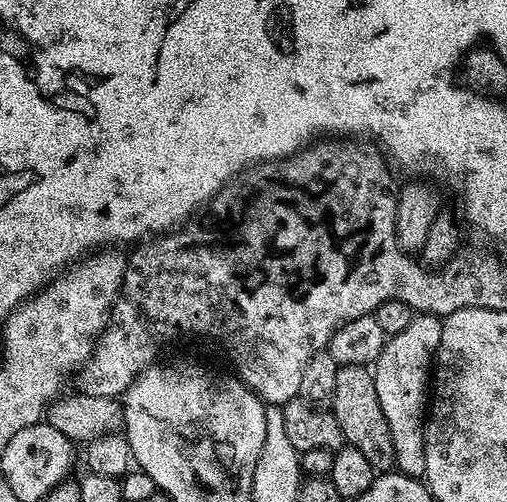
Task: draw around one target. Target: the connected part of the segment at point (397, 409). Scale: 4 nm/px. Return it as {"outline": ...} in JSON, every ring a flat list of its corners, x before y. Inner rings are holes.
{"outline":[[418,314,403,329,403,333,390,335,385,340,383,353,379,353,371,370,375,377,375,393,379,393,379,405,383,409,383,417,387,417,387,429,391,429,391,441,395,445,395,467,404,475,416,477,425,473,425,425,427,422,427,392,431,387,431,368,441,340,442,320,435,315]]}

